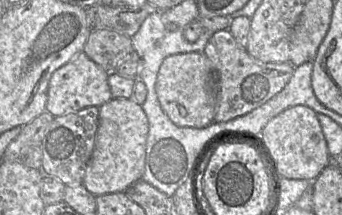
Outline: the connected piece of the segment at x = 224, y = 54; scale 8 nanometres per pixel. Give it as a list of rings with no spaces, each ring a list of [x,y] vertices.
[[[228,29],[215,31],[203,53],[210,60],[217,80],[216,122],[243,116],[266,103],[287,85],[295,69],[289,62],[264,63],[254,59]]]

